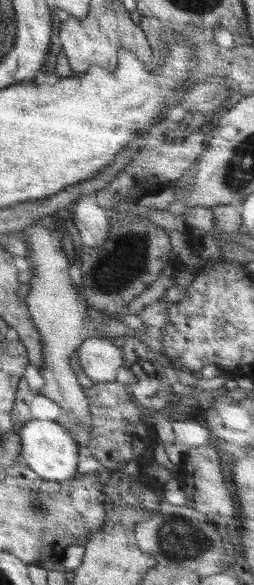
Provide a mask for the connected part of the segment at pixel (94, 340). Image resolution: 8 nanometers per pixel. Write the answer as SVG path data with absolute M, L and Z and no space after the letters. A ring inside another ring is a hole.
M92 336L78 348L78 362L84 374L94 382L118 380L123 374L123 355L120 342Z

